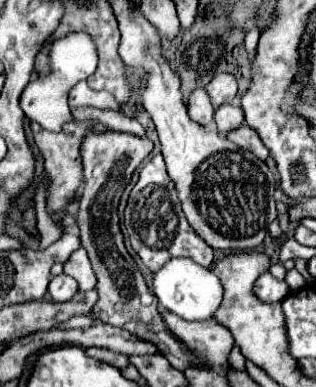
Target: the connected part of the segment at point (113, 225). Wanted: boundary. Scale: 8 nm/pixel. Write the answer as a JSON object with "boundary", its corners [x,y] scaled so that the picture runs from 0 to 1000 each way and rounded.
{"boundary":[[[377,339],[282,344],[275,359],[259,364],[253,390],[263,401],[269,478],[250,509],[244,581],[256,597],[256,633],[275,643],[282,669],[294,680],[294,700],[307,711],[313,778],[301,788],[294,814],[339,840],[402,850],[440,876],[459,876],[497,891],[503,907],[541,933],[554,953],[585,959],[592,948],[636,948],[636,938],[592,902],[592,891],[522,845],[497,804],[497,773],[484,752],[459,736],[459,721],[440,690],[427,685],[421,664],[402,654],[389,633],[389,607],[377,597],[370,530],[377,530],[383,499],[415,468],[421,442],[446,426],[446,416],[478,390],[484,390],[484,364],[472,364],[465,354],[434,354],[434,349],[377,344]]]}

